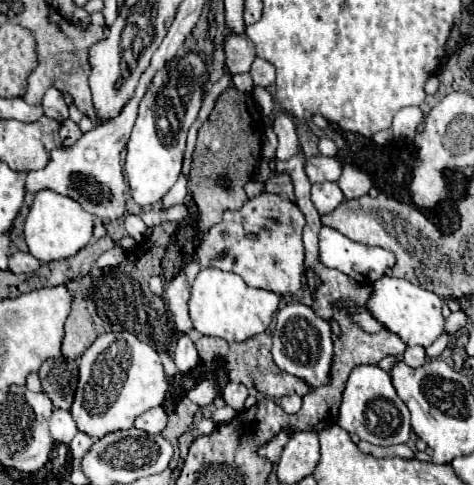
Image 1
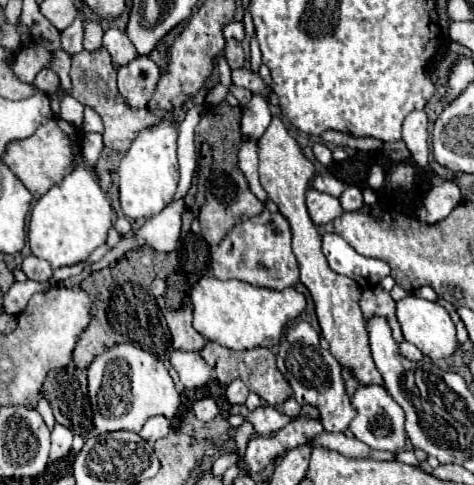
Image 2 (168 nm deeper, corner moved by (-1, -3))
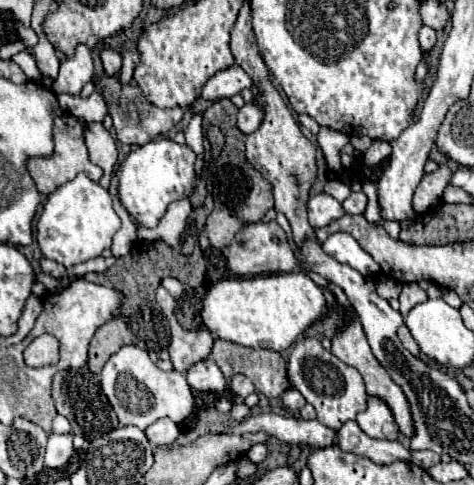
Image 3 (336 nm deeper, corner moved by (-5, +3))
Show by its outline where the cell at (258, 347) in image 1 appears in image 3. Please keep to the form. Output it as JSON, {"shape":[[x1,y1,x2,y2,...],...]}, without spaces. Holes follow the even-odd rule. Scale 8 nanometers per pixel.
{"shape":[[216,340,210,356,218,364,218,368,222,370,226,380,230,380,234,374,244,374,254,382,256,390,260,394,264,394,266,398,278,398,290,388,290,382,288,382,288,376,286,376,286,360,276,350,264,350,264,348,254,350,254,348,246,348,246,346,234,344,234,342]]}

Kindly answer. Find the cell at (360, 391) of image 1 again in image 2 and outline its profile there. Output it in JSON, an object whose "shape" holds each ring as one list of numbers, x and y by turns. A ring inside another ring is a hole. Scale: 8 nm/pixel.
{"shape":[[360,386,356,394,352,396,352,404,358,410,358,414,350,422,350,430,360,442,364,442,366,446,374,450,388,450,388,452,402,450,406,442,404,412,402,408,398,408,398,404,392,400,392,396,382,386]]}

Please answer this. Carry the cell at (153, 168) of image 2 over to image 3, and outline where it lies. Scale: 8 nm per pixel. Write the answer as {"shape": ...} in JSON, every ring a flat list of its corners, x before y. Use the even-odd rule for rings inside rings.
{"shape":[[156,138,144,146,134,148,120,166,118,196,128,214,140,226,156,226,168,204,194,190,194,160,196,154,170,138]]}

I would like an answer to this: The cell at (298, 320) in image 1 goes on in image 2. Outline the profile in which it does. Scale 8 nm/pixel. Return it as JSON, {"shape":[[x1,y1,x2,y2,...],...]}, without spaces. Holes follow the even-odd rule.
{"shape":[[296,320,288,326,286,336,280,340,278,346,278,370,288,380,294,398,300,404,316,406,320,412,320,422,326,432,344,432,352,418,356,416,356,408,346,394,346,384,342,378,342,368,328,350,320,348,318,332,304,320]]}

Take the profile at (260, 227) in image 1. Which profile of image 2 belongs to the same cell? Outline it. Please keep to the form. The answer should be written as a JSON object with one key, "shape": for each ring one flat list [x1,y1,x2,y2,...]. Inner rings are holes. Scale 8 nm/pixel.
{"shape":[[264,210,258,216,252,216,250,220,244,220,242,224,236,224,226,238,218,244,218,248,212,250,212,272,220,280,244,280,254,286,264,288,290,288,298,282,298,262,290,248,290,226,286,224,286,218,276,212]]}

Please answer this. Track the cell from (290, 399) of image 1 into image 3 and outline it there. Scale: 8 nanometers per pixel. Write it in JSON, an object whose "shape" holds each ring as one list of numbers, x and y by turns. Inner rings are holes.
{"shape":[[288,388,288,390,284,392,284,396,282,396,282,404,284,404,288,410,300,410,300,408,306,404,306,400,304,400,304,396,302,396,298,390]]}

